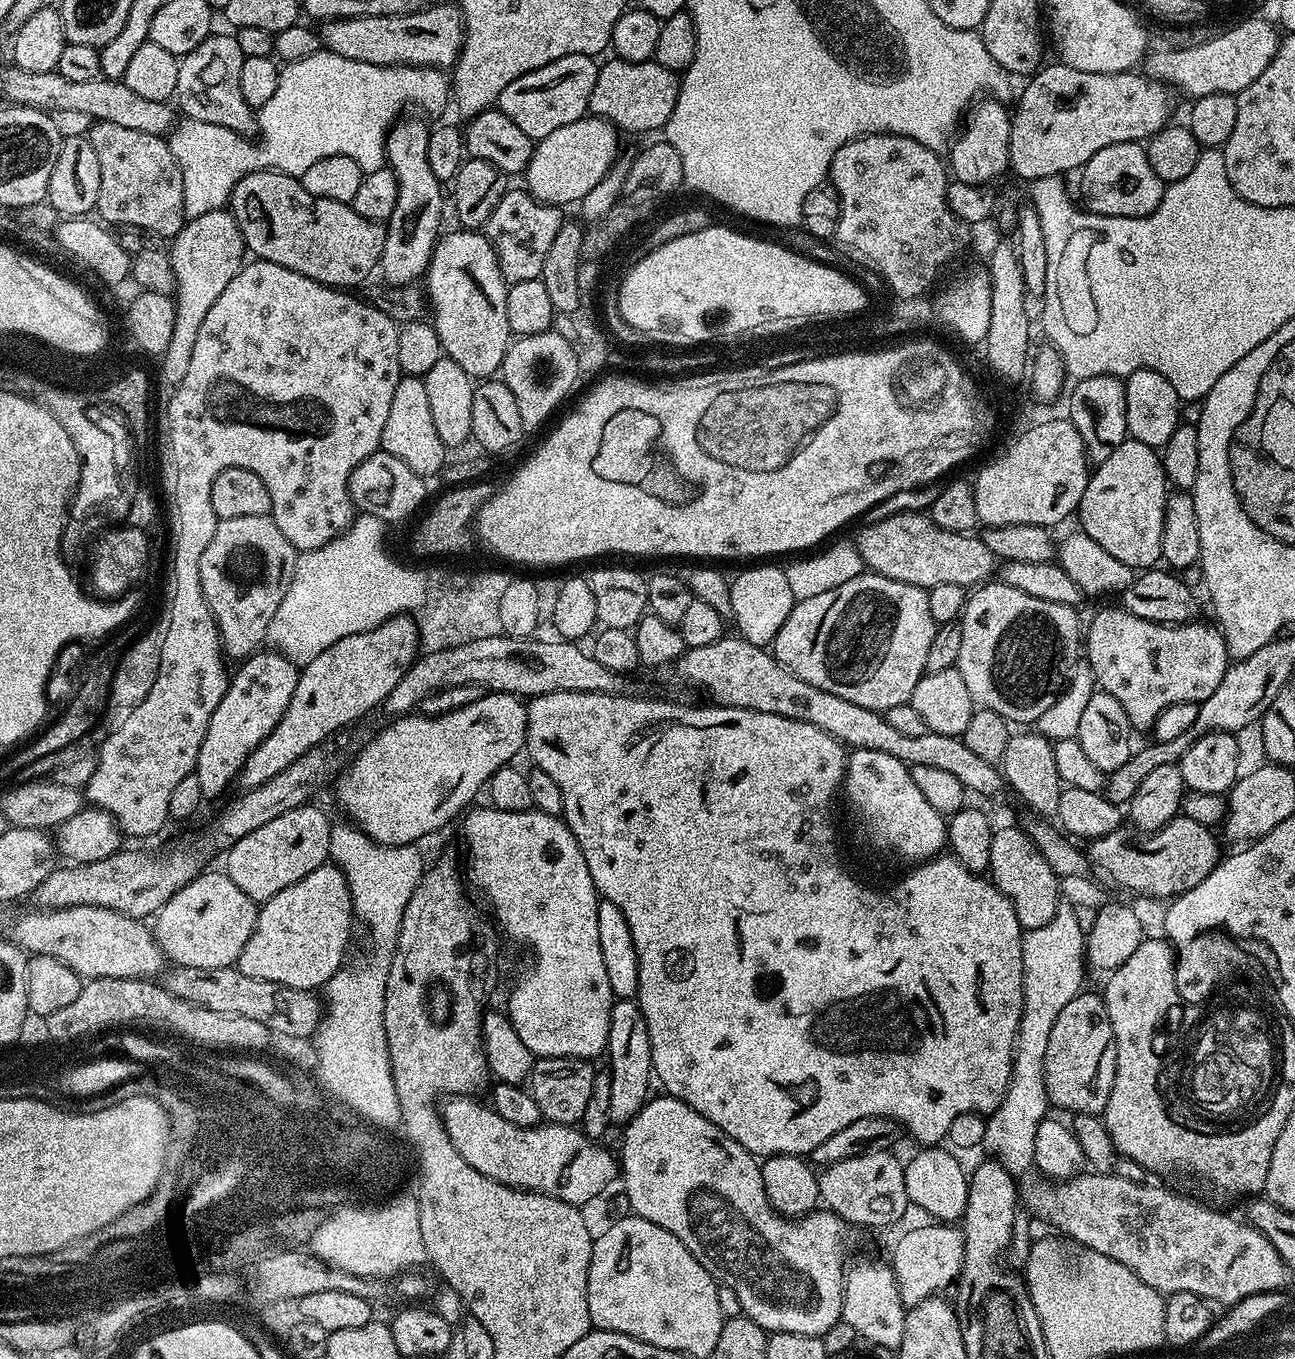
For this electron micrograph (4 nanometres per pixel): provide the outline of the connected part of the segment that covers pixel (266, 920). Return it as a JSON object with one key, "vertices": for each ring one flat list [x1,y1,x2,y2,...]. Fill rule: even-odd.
{"vertices":[[331,862,318,866,318,870,306,874,306,878,294,882,294,886,278,890,274,898,259,905,250,942,242,946,242,954,236,960,235,967,250,978,262,978,266,982,278,982,291,988,323,989,324,983,345,967,344,955,348,952,348,939,352,936,352,920,352,895,342,870]]}

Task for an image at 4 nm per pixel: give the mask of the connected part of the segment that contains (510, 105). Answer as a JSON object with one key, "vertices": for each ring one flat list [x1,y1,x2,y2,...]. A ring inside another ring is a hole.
{"vertices":[[566,54,566,58,558,58,558,62,550,62,546,66,538,66,538,70,530,70,530,74,522,74,522,78,514,78,506,90,502,90,498,107,501,112,522,130,534,142,545,140,554,130,562,130,562,126,570,126,570,122,581,120,588,112,590,94,594,94,597,61,586,54]]}

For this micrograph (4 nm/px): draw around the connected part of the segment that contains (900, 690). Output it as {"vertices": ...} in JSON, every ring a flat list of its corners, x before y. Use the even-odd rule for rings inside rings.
{"vertices":[[865,570,858,578,850,578,850,582,845,582,842,586,834,586,834,590,825,590,815,598,795,601,790,610,790,618,782,622,782,630,778,630,778,634,772,639,770,651,779,664,798,674,798,678,810,682,810,686,818,686,818,690,830,690,830,694,838,694,838,698,846,698,846,702,855,702,857,706,866,706,866,710,883,714,890,710,890,706,902,706,911,701,914,686,918,686,921,676,925,675,926,654,930,650,930,642,937,627,934,618,930,618,930,602,925,589]]}

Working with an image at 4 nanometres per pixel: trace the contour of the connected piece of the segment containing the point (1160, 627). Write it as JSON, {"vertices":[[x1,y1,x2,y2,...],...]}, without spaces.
{"vertices":[[1119,606,1104,608,1089,624,1087,621,1087,671,1099,691,1114,694,1114,698,1118,698,1118,703,1121,704,1133,729,1151,729,1152,723,1158,718,1158,714,1162,714,1162,710,1166,710,1166,706,1174,706,1178,702,1200,704,1201,701,1210,698,1210,694,1218,688,1230,665,1228,642,1219,627,1211,623,1200,623,1159,624,1146,618,1138,618]]}

